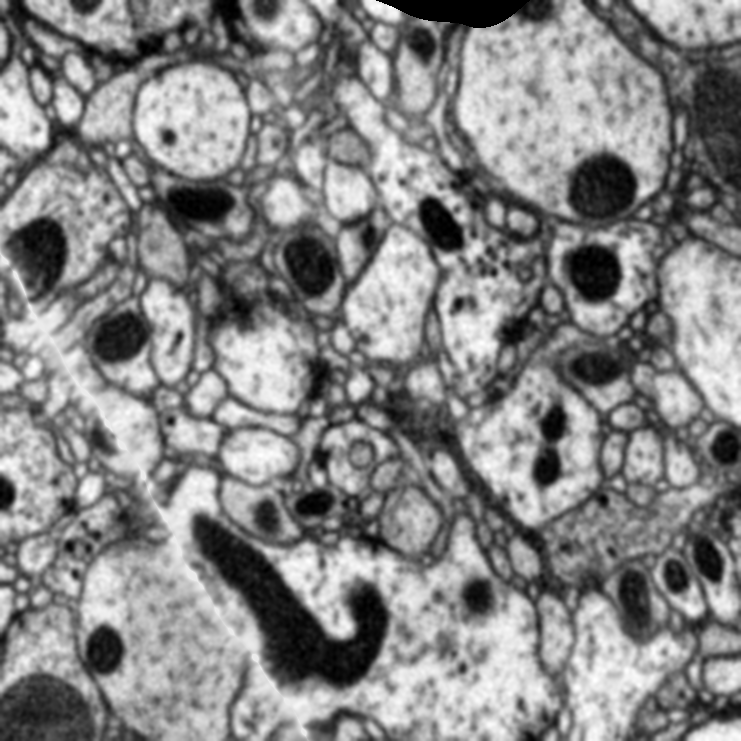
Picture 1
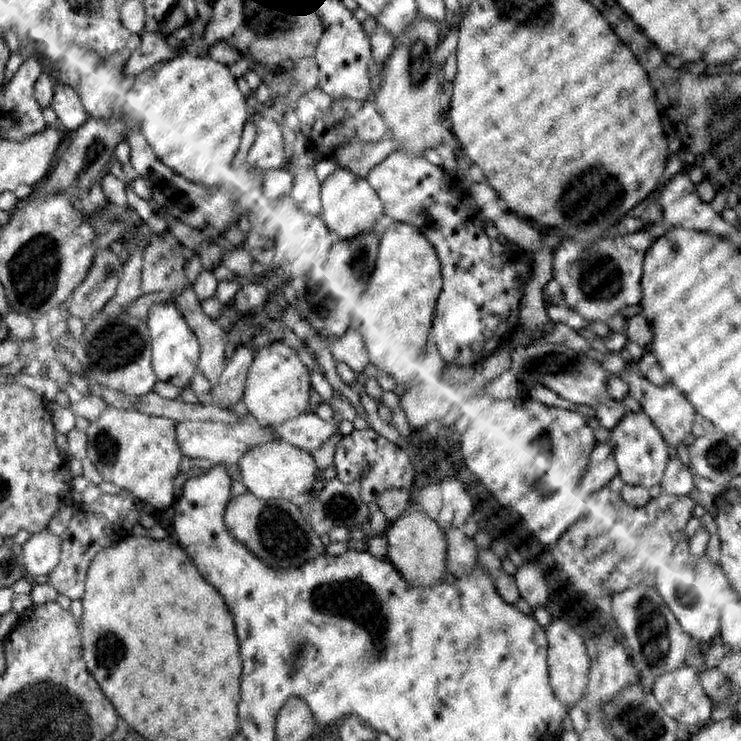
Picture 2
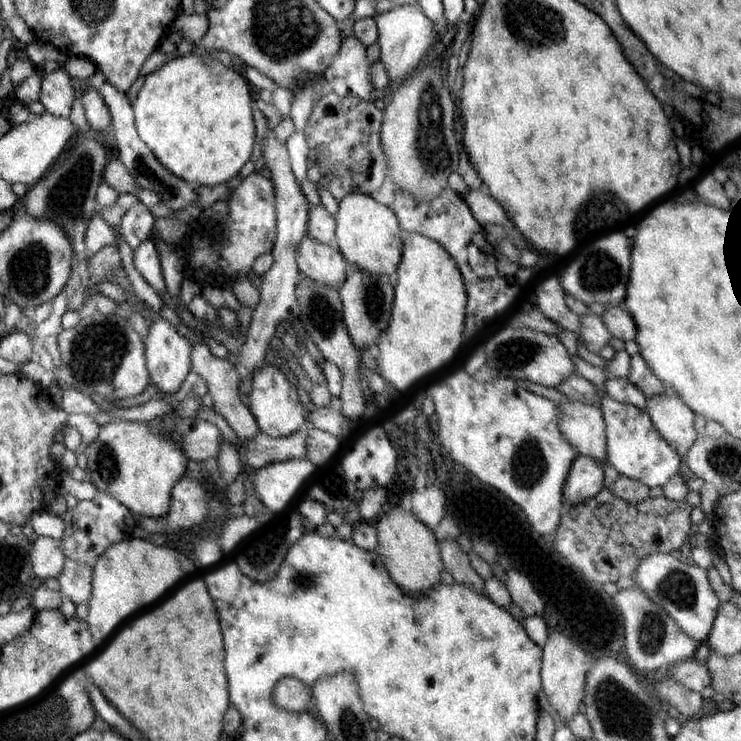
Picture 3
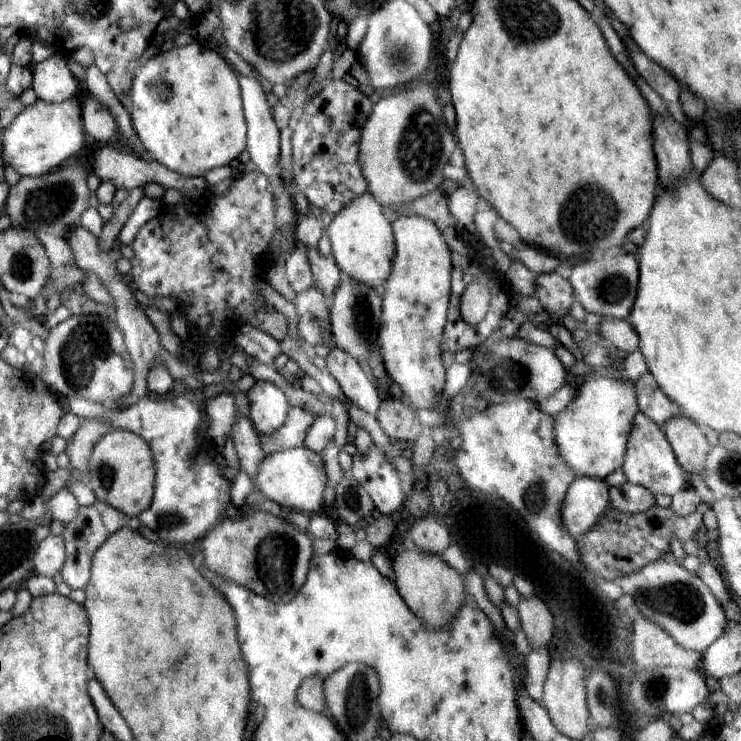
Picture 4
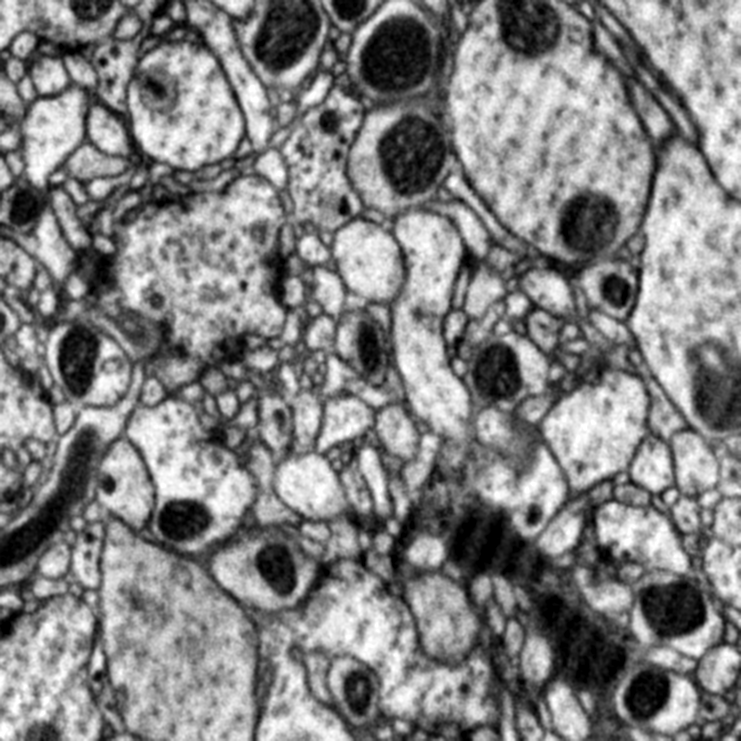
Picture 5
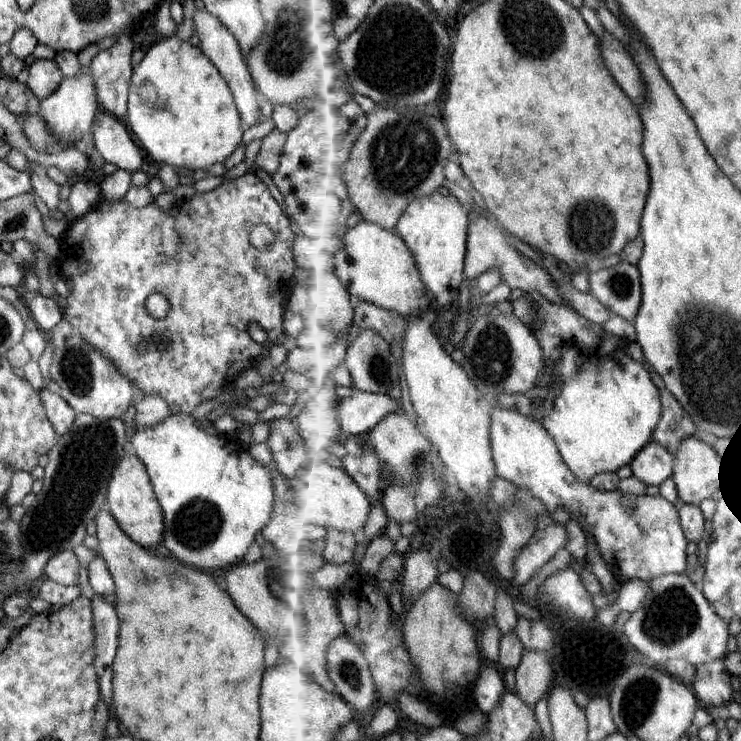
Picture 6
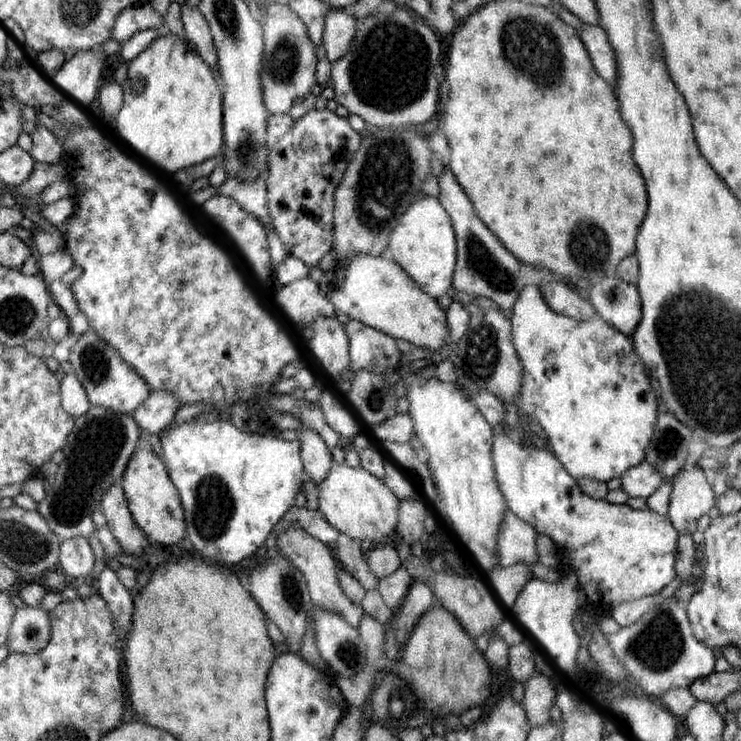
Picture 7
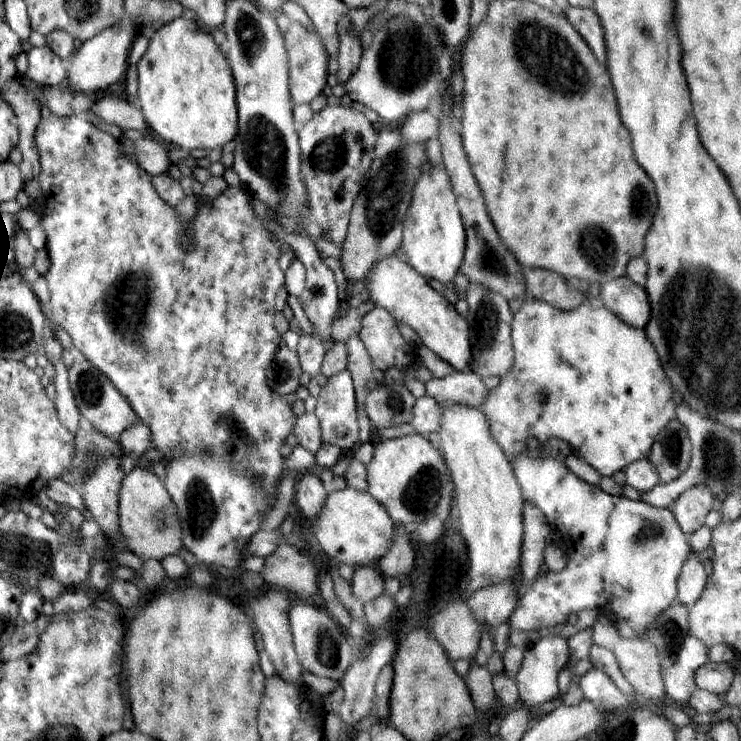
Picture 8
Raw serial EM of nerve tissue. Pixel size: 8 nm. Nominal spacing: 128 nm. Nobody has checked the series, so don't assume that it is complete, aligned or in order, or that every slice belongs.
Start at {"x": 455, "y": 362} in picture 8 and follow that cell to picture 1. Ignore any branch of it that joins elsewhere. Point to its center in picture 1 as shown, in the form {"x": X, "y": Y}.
{"x": 350, "y": 196}

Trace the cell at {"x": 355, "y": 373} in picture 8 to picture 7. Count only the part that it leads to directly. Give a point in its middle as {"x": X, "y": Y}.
{"x": 329, "y": 340}

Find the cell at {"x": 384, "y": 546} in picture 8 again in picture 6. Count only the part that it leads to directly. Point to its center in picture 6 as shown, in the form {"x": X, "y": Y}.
{"x": 324, "y": 495}

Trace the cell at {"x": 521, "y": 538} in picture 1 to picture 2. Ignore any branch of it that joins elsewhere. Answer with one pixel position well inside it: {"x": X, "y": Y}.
{"x": 532, "y": 586}

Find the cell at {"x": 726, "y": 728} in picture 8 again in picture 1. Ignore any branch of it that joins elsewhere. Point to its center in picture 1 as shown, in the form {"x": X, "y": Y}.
{"x": 712, "y": 563}

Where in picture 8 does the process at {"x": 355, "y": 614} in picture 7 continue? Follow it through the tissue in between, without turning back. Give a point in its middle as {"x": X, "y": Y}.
{"x": 286, "y": 567}

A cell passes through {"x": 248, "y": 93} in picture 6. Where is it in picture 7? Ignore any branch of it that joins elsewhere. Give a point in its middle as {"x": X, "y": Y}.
{"x": 196, "y": 27}

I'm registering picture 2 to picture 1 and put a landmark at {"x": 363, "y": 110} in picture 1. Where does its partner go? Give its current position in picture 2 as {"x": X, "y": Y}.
{"x": 361, "y": 111}

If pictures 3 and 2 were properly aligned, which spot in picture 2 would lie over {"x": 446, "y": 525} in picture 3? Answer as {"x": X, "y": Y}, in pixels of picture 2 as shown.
{"x": 460, "y": 540}

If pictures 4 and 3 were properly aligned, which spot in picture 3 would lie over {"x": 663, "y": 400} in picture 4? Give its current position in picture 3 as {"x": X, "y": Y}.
{"x": 656, "y": 392}

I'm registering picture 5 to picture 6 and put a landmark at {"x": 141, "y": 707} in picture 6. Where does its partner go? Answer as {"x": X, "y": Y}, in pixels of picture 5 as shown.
{"x": 141, "y": 702}

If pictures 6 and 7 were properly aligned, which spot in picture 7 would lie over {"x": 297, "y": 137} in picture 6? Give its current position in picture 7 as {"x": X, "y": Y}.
{"x": 283, "y": 144}

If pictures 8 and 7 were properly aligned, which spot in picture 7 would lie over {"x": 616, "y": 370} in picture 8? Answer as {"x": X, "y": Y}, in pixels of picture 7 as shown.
{"x": 609, "y": 376}

